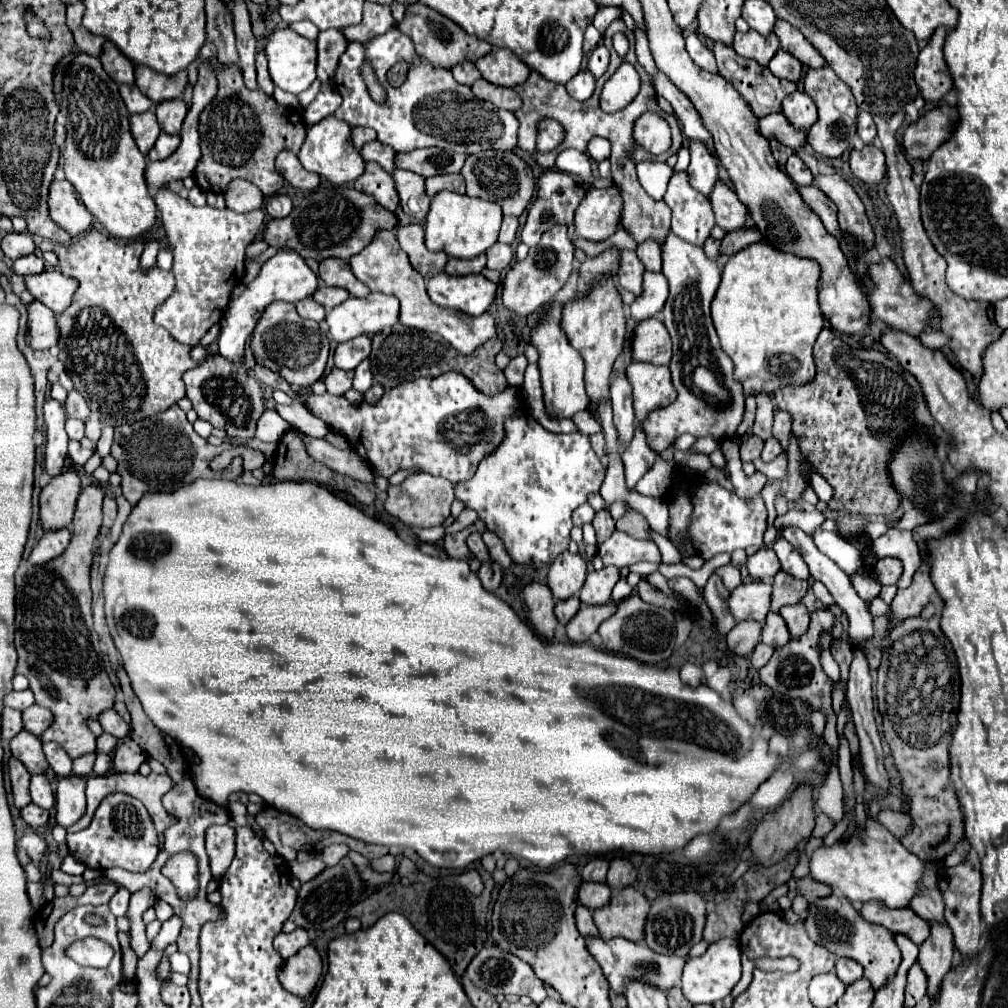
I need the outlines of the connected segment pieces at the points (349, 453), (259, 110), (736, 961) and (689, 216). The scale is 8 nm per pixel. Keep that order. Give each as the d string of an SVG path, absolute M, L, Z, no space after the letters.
M303 437L307 451L313 459L317 459L319 463L327 465L329 469L341 473L341 475L349 475L361 483L375 483L373 473L369 469L369 465L353 451L353 449L335 449L333 445L329 445L325 439L313 439L313 437Z
M215 61L215 67L217 67L219 91L217 91L213 103L209 103L209 107L205 107L205 111L201 113L201 119L199 119L203 157L201 157L201 163L197 165L195 175L193 175L195 183L197 183L197 187L201 187L207 193L223 193L231 179L241 177L241 179L255 183L263 195L273 195L283 187L283 177L275 169L275 157L283 149L299 153L303 139L305 139L305 133L307 133L305 121L297 109L283 107L283 111L281 111L281 105L277 105L275 99L269 97L267 93L263 93L261 89L253 89L253 91L247 89L237 67L225 69L225 67L219 67L217 61Z
M719 939L707 947L707 951L699 957L687 959L681 977L681 989L687 1001L691 1003L713 1003L717 999L727 997L737 981L741 979L741 949L733 939Z
M687 171L673 173L663 199L673 211L671 231L683 241L703 247L715 225L715 217L709 199L691 187Z

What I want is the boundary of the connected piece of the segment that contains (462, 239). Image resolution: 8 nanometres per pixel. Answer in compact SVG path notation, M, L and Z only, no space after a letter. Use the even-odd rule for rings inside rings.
M441 191L431 201L431 211L425 225L425 245L429 251L445 251L449 257L473 259L485 253L499 235L501 227L501 207L483 199L473 199L453 191Z

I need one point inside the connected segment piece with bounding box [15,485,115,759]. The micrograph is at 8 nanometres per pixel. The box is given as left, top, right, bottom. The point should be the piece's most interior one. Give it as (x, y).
(58, 648)

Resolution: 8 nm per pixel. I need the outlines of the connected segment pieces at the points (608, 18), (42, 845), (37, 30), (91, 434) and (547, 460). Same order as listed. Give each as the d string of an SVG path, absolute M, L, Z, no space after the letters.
M601 7L601 11L597 11L597 15L595 15L593 25L597 27L599 33L603 33L603 31L609 27L609 23L611 23L613 19L619 19L619 17L621 17L619 7Z
M31 833L31 835L25 835L21 841L19 841L19 847L23 847L27 851L27 855L33 859L35 865L39 865L43 861L43 857L47 855L49 851L49 845L43 837Z
M31 9L29 11L25 11L25 25L27 25L27 33L29 33L29 37L37 37L37 39L49 39L49 29L47 29L47 25L43 23L43 19L41 17L37 17Z
M89 417L87 421L85 421L86 425L86 438L97 441L99 437L101 437L101 421L99 419L93 419L93 417Z
M521 411L517 419L509 421L505 443L497 447L495 455L489 455L489 459L477 467L473 479L455 485L455 497L465 505L465 509L473 509L485 527L503 541L509 557L515 563L537 569L549 565L559 553L569 547L569 533L573 527L571 513L585 503L587 493L599 491L599 481L603 481L603 477L605 467L593 453L587 435L549 433L527 411Z

